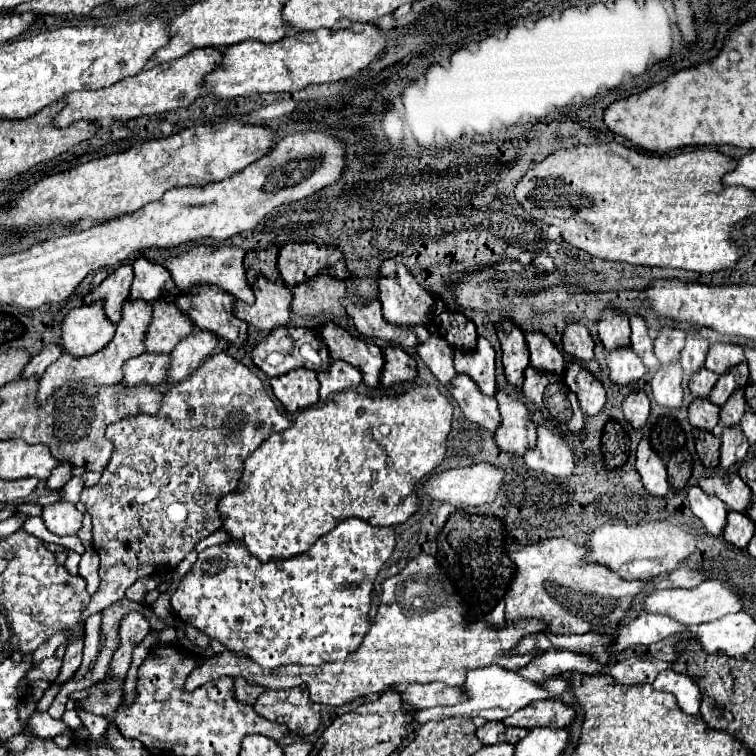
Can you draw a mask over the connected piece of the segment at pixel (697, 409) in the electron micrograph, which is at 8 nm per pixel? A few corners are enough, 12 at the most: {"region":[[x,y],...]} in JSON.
{"region":[[694,400],[688,418],[694,428],[712,430],[720,420],[720,406]]}

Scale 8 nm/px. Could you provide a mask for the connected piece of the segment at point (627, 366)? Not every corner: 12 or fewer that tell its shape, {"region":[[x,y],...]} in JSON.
{"region":[[632,348],[606,356],[610,380],[630,386],[646,368]]}

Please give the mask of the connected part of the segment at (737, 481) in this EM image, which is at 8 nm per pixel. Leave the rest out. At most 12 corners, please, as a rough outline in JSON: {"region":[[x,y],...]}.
{"region":[[738,474],[704,478],[698,486],[746,512],[752,490]]}

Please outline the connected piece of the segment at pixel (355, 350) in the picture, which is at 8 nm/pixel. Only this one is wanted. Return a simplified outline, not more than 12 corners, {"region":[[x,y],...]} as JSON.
{"region":[[332,322],[320,336],[332,360],[362,372],[366,386],[380,386],[384,354]]}

